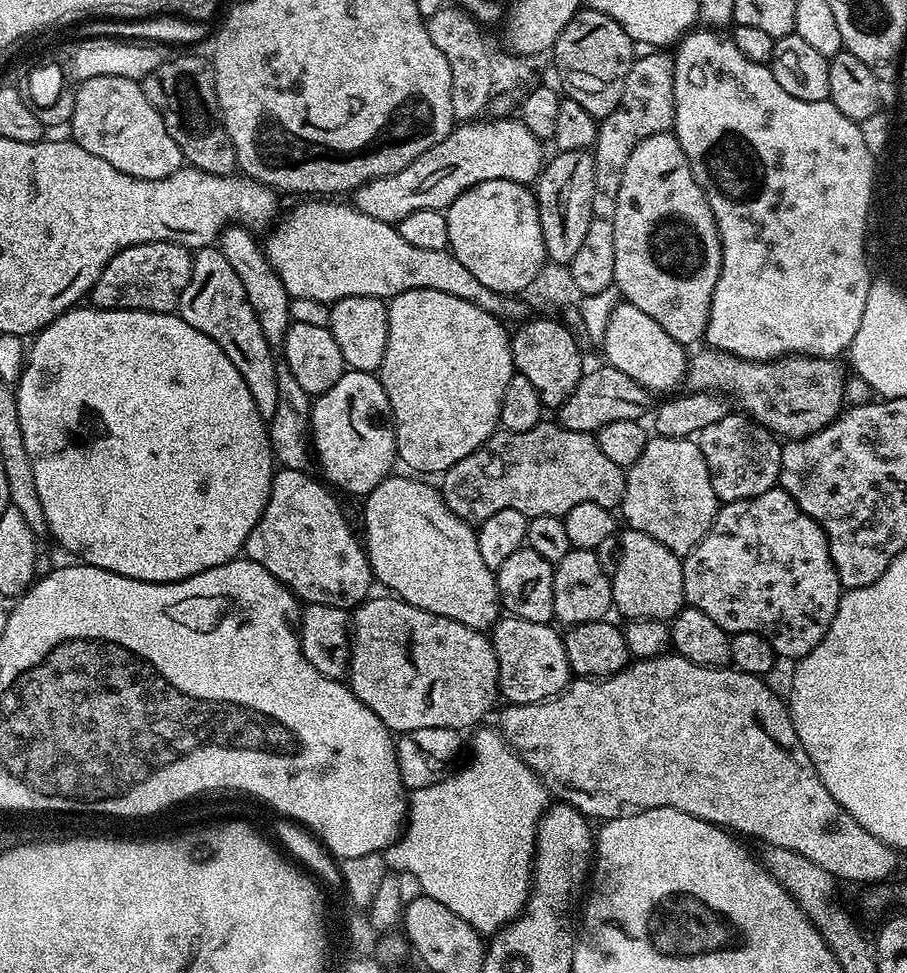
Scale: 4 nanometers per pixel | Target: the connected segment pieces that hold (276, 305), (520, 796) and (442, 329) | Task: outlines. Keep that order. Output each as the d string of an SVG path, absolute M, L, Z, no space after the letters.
M228 226L218 237L220 253L230 262L234 274L242 278L242 287L246 289L246 298L250 298L250 306L256 312L258 326L262 326L262 334L266 334L268 343L273 346L283 345L284 336L288 333L290 317L288 311L292 300L286 286L282 286L282 278L270 266L265 249L251 236L244 226Z
M495 727L483 728L472 740L472 761L465 768L457 767L443 780L425 788L411 789L406 827L382 855L393 873L414 874L423 895L434 898L434 902L442 902L446 910L454 910L454 914L470 922L476 932L495 934L528 907L534 889L536 841L550 808L550 793L503 732Z
M406 290L402 294L391 297L388 305L388 341L386 342L386 354L382 358L382 366L379 370L380 384L386 390L388 401L392 407L392 418L396 425L396 455L399 463L405 464L405 469L416 474L428 474L424 472L437 472L443 474L450 466L462 462L466 454L481 448L493 432L497 431L500 423L500 411L502 410L502 394L506 394L506 382L514 374L512 363L512 342L509 329L500 325L500 316L482 310L474 302L466 302L466 298L458 298L454 294L444 294L442 290Z

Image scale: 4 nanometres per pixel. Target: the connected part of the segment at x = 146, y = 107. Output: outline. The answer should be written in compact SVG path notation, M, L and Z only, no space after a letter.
M95 76L79 81L80 89L74 92L74 110L70 121L71 139L82 150L90 150L94 158L102 158L139 180L161 180L174 173L185 163L178 150L178 142L170 138L166 122L146 98L141 81L117 76Z

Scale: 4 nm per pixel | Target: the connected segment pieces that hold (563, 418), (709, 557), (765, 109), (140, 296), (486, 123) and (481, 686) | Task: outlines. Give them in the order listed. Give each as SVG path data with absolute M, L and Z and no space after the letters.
M603 366L585 371L580 377L578 386L574 386L574 394L566 398L558 409L558 423L566 430L579 432L599 432L602 426L610 426L610 422L623 420L640 420L648 412L648 399L650 393L643 388L634 378L622 374L622 370L611 366Z
M777 486L738 502L724 504L717 511L711 530L698 546L682 560L684 598L691 607L714 618L729 634L757 632L770 642L777 657L789 656L792 662L810 654L830 630L840 605L842 589L834 562L830 558L828 540L814 518L800 509L790 494Z
M719 31L687 33L675 45L674 59L674 106L676 107L676 123L674 135L692 167L692 176L700 184L700 189L710 202L710 210L716 219L720 231L722 246L722 270L712 295L710 318L706 344L709 349L734 354L743 360L759 362L762 360L779 360L781 356L827 356L839 357L839 352L847 353L852 346L854 334L858 334L858 326L862 322L862 310L866 310L864 297L873 282L865 280L865 270L861 259L860 239L863 228L865 205L868 200L869 175L874 171L874 157L866 148L865 139L860 133L857 121L846 118L828 100L818 102L802 102L802 98L794 98L794 94L786 94L782 86L778 86L778 78L774 78L768 64L759 64L746 58L738 46L734 46L731 38L720 41Z
M170 242L135 244L116 252L92 288L91 303L98 308L128 308L131 312L175 313L190 282L192 258L189 249Z
M480 118L453 127L452 133L442 138L442 142L430 146L426 154L414 158L414 162L398 170L398 174L369 180L356 189L354 206L362 214L378 218L378 222L396 226L406 214L414 214L414 210L447 209L465 190L487 180L509 180L527 185L539 180L546 165L545 145L539 137L519 118L488 119Z
M391 594L383 595L365 600L350 616L352 660L348 663L346 680L353 694L396 734L427 728L465 730L471 724L479 725L479 720L498 700L500 690L498 658L491 639L481 629L430 614Z

